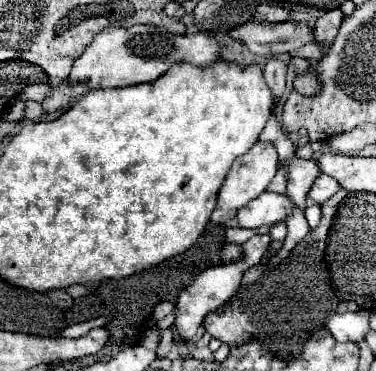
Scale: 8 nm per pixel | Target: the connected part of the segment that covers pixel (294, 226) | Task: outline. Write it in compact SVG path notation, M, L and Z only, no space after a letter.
M298 207L294 209L292 217L286 219L286 225L288 225L288 235L286 235L286 239L282 241L280 251L278 251L278 253L270 259L270 263L266 265L266 271L274 269L280 261L284 261L284 259L288 257L288 253L310 233L310 227L308 227L308 223L306 223L306 217L304 217L304 213L302 213Z

